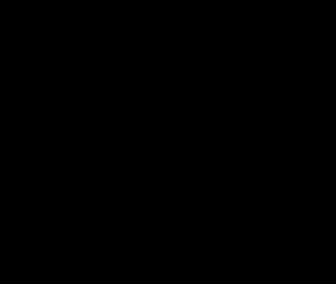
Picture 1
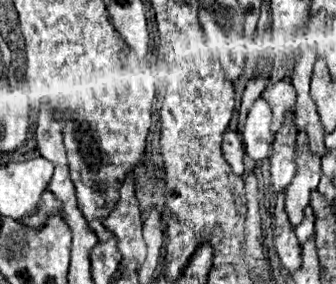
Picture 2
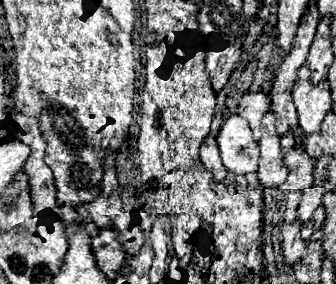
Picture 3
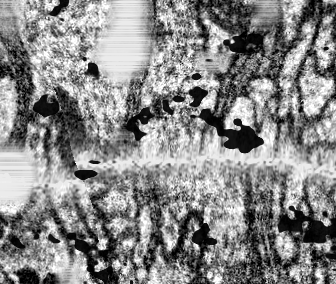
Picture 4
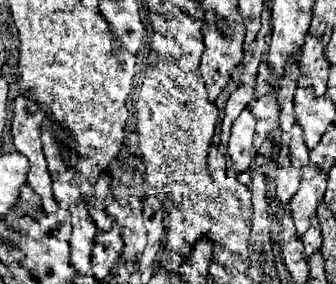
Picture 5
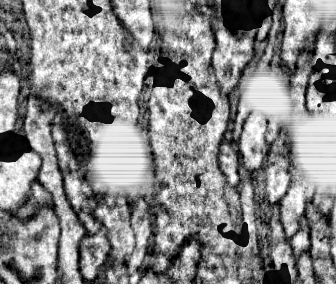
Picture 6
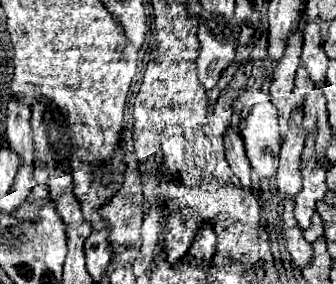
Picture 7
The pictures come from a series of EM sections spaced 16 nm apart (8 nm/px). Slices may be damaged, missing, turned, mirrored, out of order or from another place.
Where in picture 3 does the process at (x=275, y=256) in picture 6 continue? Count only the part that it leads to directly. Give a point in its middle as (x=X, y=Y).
(x=294, y=249)

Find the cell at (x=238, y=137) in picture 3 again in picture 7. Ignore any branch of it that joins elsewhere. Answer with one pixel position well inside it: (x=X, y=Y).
(x=263, y=145)

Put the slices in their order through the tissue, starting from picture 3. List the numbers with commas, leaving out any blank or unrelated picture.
3, 4, 7, 2, 6, 5

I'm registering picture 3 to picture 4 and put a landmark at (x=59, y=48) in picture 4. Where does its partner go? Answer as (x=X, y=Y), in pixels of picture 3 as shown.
(x=58, y=62)

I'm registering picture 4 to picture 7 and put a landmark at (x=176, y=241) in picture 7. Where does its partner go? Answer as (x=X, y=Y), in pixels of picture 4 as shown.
(x=169, y=234)

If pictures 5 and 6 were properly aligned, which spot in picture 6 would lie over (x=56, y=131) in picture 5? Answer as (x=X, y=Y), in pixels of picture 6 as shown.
(x=68, y=128)

